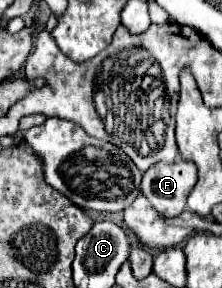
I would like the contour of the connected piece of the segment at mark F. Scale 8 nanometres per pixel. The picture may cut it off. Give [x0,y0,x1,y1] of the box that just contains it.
[140,159,196,217]

